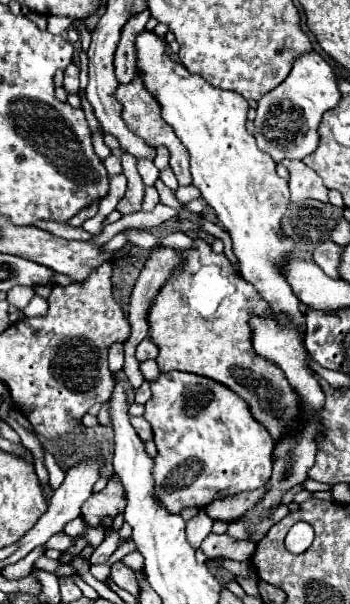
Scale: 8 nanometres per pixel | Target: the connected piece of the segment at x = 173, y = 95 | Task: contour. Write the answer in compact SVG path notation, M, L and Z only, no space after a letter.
M153 31L139 33L135 45L137 71L143 73L145 87L157 97L163 119L175 129L177 137L189 151L193 185L201 191L207 205L215 209L217 219L229 233L233 255L239 259L241 277L255 285L259 297L271 309L271 315L253 315L249 319L253 349L261 359L273 361L299 395L299 429L283 435L273 449L273 487L267 487L259 503L229 523L227 529L227 535L233 539L251 541L253 529L261 521L273 517L283 495L309 477L309 469L315 463L319 441L325 431L319 421L325 393L321 383L315 379L315 371L307 363L305 315L299 309L303 303L295 297L287 277L283 275L283 265L293 257L291 251L295 249L295 241L285 237L281 229L281 219L291 203L289 181L277 175L275 161L267 153L261 153L255 137L247 133L245 123L249 103L245 97L233 91L215 89L203 77L193 75L183 65L171 61L165 53L165 43Z

